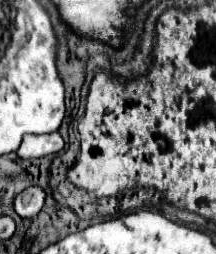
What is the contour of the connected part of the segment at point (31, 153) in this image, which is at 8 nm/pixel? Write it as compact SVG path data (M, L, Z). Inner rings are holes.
M60 132L40 134L40 136L26 134L16 154L20 158L40 158L48 154L58 154L62 148L64 148L64 138L60 136Z

